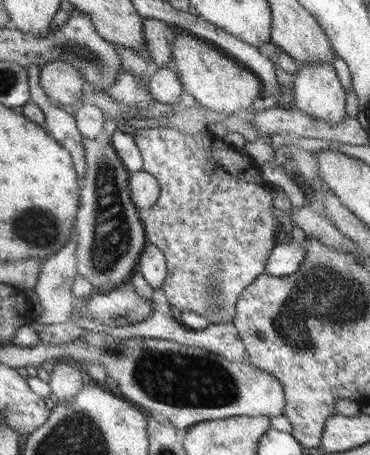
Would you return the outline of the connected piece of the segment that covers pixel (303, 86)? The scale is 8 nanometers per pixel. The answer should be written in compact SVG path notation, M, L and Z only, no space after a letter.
M313 63L299 67L292 84L295 106L305 115L333 125L343 121L347 115L345 87L341 85L331 63Z

